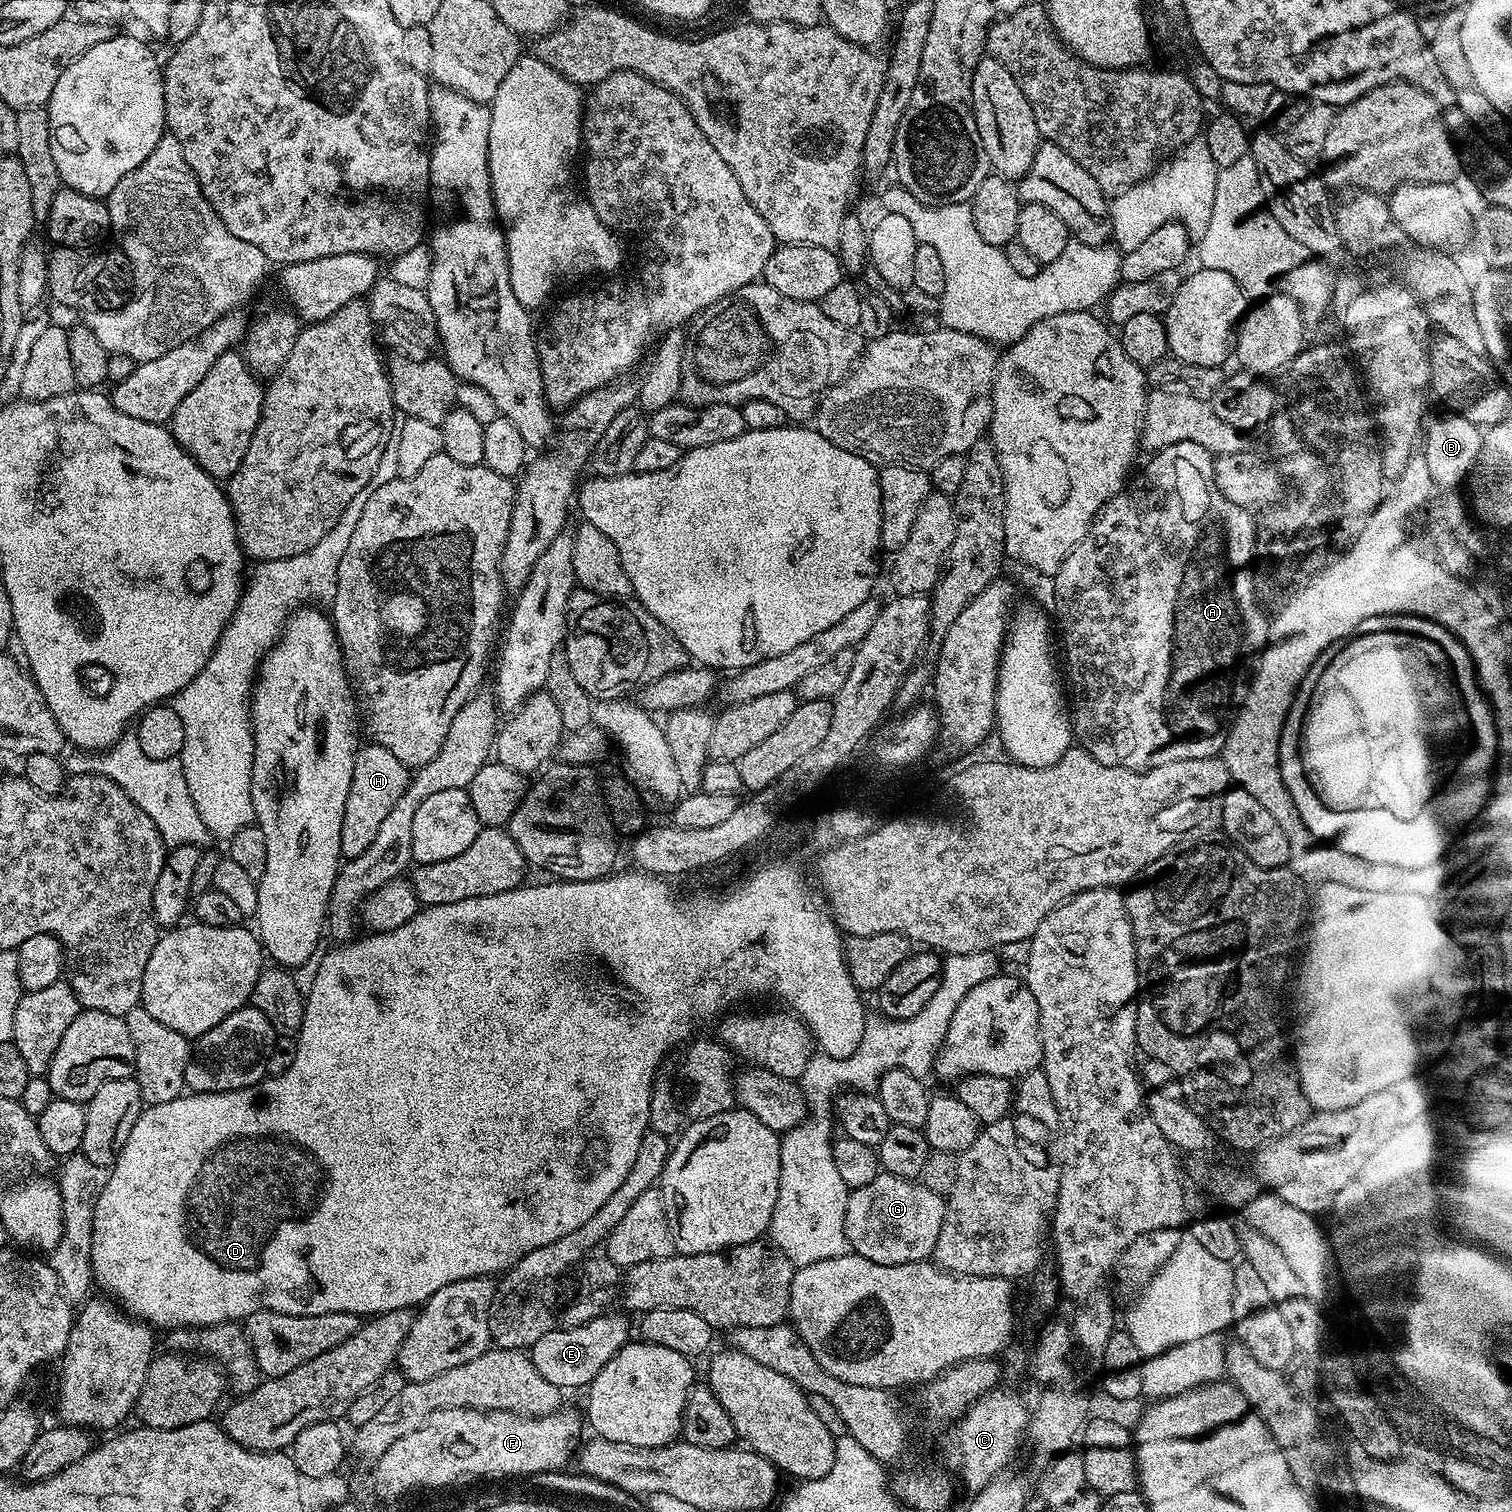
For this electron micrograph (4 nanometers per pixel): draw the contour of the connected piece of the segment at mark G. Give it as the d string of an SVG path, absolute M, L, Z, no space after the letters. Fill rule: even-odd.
M881 1174L861 1188L849 1191L846 1202L846 1238L853 1253L882 1266L928 1260L942 1230L945 1197L926 1190L916 1180Z

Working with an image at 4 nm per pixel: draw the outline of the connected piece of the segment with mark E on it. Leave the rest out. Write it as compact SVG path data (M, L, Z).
M605 1314L573 1328L557 1327L556 1332L541 1331L538 1342L534 1342L530 1349L534 1370L538 1370L538 1374L542 1374L546 1382L558 1386L561 1390L587 1389L598 1370L602 1370L602 1366L606 1366L606 1362L610 1362L610 1358L614 1358L614 1354L618 1354L618 1350L622 1350L625 1344L629 1343L629 1317L612 1315Z

